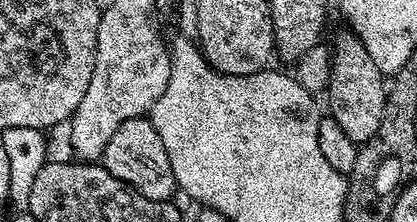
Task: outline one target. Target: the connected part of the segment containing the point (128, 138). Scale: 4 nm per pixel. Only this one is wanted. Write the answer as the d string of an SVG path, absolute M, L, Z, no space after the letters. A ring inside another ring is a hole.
M150 119L130 120L117 126L117 134L109 138L101 163L109 170L109 174L113 174L113 178L150 200L171 200L177 191L173 170L169 166L169 154L165 154L165 146L161 146L161 137L157 135Z

